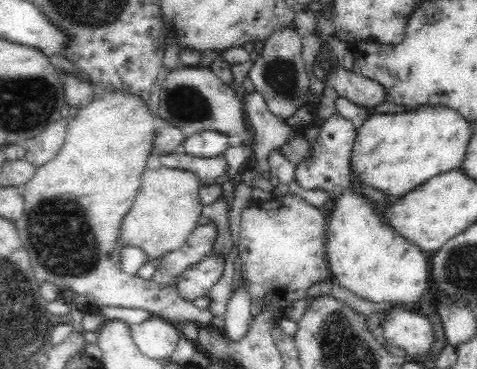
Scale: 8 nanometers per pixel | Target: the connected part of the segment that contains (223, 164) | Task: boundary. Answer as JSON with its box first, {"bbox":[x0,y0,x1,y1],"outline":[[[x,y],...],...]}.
{"bbox":[159,152,229,184],"outline":[[[179,152],[160,156],[159,159],[162,167],[193,172],[200,184],[212,184],[218,176],[224,176],[229,170],[226,158],[223,156],[199,158]]]}

